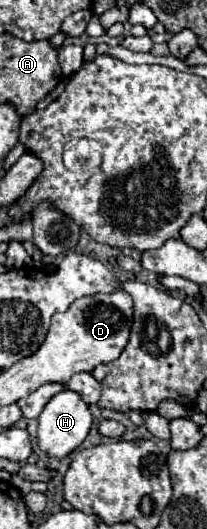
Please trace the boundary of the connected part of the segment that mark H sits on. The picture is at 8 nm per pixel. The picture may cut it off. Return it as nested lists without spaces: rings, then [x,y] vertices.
[[[64,389],[48,401],[48,405],[44,407],[44,411],[38,417],[38,447],[44,453],[48,453],[50,457],[62,459],[82,445],[90,427],[92,427],[92,413],[88,405],[82,401],[78,393]]]

